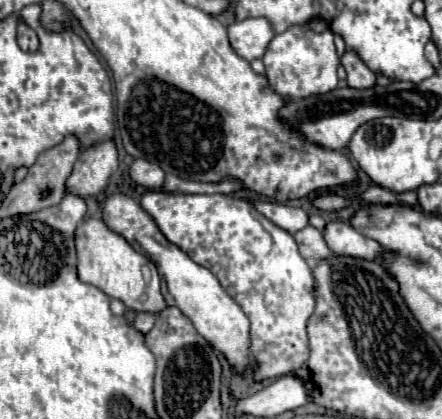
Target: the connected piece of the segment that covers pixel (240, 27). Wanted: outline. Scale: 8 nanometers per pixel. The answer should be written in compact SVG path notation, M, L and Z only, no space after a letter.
M256 17L256 19L244 19L236 21L228 27L228 37L234 47L234 51L246 59L260 59L268 47L268 43L274 37L274 29L268 19Z

